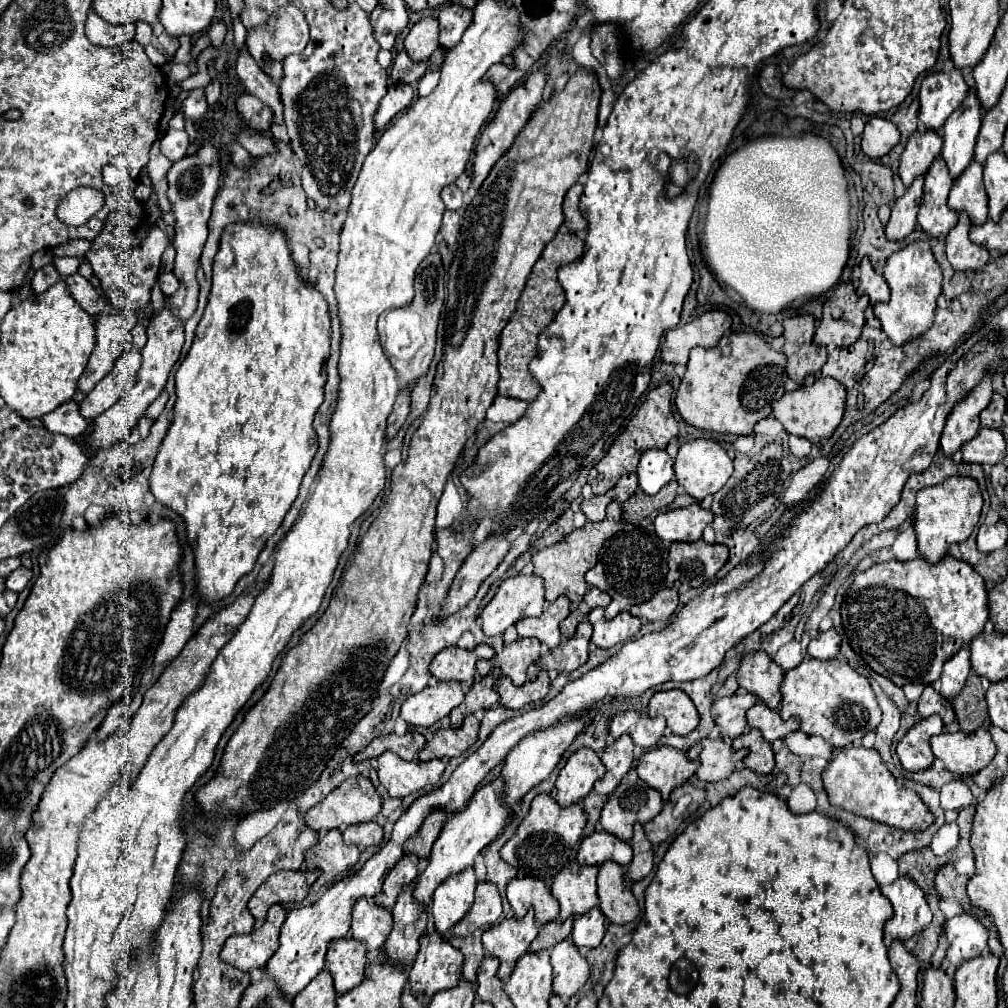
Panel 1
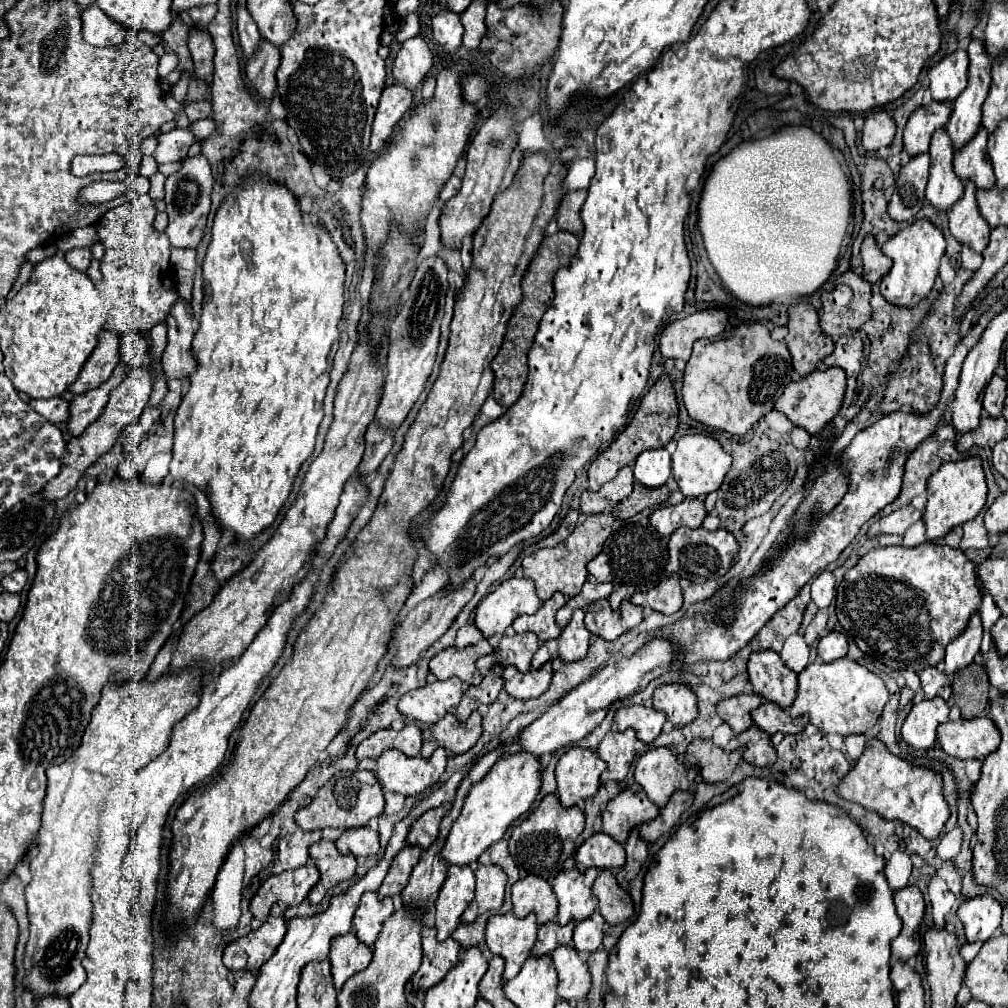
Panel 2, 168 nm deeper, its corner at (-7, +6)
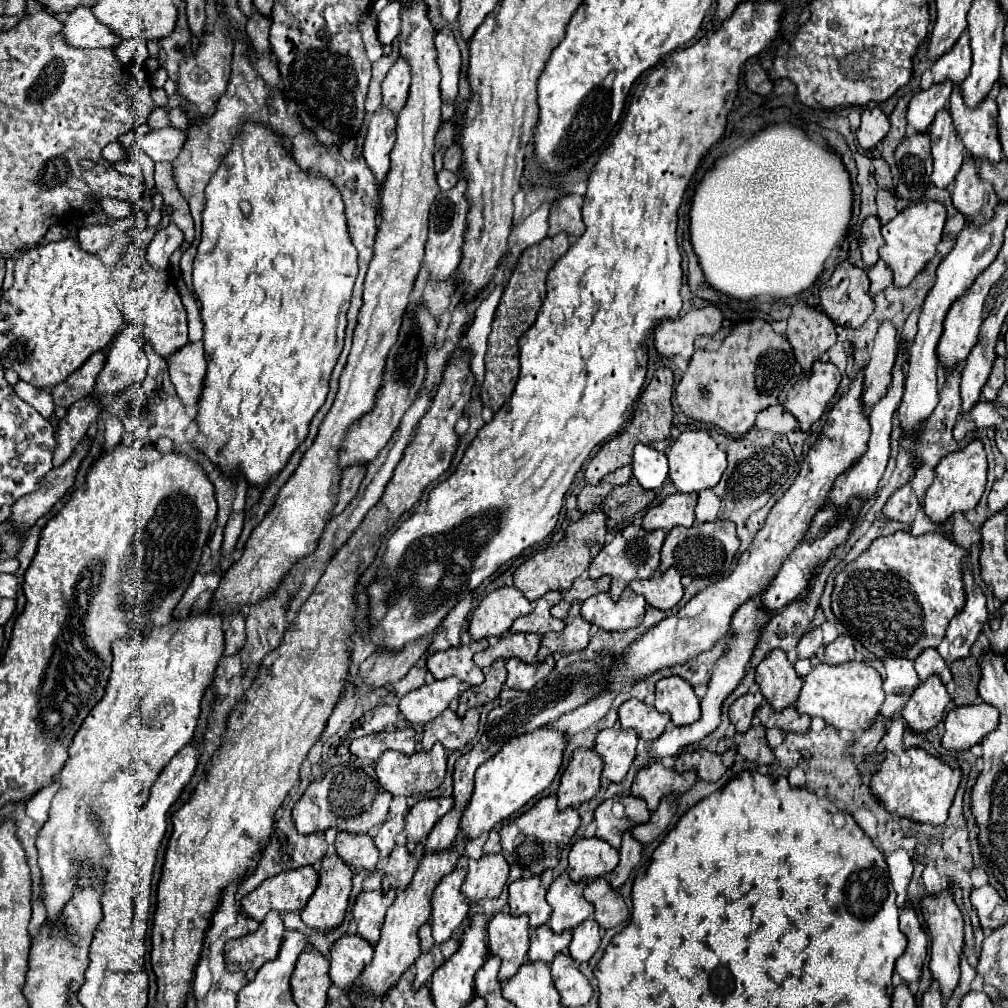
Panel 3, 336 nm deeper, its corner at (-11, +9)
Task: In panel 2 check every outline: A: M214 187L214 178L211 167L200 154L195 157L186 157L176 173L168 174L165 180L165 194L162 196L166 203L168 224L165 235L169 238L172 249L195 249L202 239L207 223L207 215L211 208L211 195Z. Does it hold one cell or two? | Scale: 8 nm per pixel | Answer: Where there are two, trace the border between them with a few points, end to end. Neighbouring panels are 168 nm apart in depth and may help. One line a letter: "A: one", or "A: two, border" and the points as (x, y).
A: one

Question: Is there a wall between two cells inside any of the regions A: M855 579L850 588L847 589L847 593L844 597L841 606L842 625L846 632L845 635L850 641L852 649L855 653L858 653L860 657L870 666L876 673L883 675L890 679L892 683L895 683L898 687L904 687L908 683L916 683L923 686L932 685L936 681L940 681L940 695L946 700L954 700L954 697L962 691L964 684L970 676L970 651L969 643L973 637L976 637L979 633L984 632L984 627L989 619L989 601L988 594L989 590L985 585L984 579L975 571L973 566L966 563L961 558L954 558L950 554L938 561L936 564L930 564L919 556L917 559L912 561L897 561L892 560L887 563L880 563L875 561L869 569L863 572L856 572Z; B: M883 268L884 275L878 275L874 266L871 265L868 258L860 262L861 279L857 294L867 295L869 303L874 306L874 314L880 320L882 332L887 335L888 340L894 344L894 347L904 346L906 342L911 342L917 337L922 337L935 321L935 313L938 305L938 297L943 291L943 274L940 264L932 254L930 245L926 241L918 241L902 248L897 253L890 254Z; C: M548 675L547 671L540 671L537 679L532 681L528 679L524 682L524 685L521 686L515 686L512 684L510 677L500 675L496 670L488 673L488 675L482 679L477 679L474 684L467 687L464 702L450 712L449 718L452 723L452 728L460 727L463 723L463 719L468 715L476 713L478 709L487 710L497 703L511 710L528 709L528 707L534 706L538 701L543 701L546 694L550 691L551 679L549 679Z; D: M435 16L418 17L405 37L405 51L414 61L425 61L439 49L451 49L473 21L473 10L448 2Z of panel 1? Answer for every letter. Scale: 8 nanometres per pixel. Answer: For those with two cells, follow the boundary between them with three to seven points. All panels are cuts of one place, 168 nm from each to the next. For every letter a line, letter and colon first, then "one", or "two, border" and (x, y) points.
A: two, border (967, 645), (963, 645), (942, 666), (939, 679)
B: two, border (883, 275), (890, 294), (886, 301), (876, 302), (873, 305)
C: two, border (500, 675), (493, 685), (499, 696), (499, 703)
D: two, border (436, 15), (439, 24), (438, 43), (441, 46)

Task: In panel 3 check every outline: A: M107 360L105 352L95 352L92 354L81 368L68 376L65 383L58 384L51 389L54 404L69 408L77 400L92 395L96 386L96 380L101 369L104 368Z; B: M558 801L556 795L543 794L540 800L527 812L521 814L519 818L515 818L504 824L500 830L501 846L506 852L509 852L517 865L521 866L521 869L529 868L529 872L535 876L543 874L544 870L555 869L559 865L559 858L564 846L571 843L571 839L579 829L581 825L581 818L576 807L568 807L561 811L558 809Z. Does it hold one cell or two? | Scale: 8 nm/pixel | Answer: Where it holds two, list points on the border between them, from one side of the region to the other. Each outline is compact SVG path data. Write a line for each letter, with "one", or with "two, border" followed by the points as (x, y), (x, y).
A: one
B: one

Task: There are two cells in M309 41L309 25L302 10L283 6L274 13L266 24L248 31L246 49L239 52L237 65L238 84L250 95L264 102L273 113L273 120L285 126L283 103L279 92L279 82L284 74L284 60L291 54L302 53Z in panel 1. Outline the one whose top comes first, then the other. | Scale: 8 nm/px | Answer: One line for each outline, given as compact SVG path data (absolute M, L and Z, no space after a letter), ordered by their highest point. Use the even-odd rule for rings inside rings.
M283 6L274 13L266 24L258 26L248 31L246 39L246 49L257 62L260 70L267 75L269 79L277 83L281 82L284 74L284 60L291 54L302 53L309 41L309 25L302 10L297 7Z
M243 49L239 52L237 65L238 84L250 95L257 97L264 102L266 107L273 113L273 120L279 125L285 126L285 117L283 117L283 103L279 92L279 84L269 79L250 52Z

